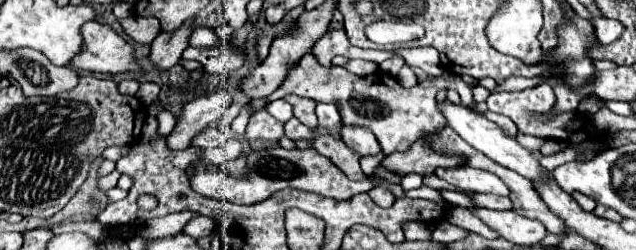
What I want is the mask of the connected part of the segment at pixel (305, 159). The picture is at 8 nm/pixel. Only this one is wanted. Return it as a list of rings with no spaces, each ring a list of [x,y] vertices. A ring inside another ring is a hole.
[[[281,146],[277,148],[267,148],[261,152],[253,152],[247,156],[247,168],[249,168],[249,180],[239,180],[233,178],[227,170],[207,170],[199,172],[191,178],[191,186],[207,196],[207,198],[217,198],[223,202],[231,204],[255,204],[265,198],[269,198],[273,192],[283,190],[283,188],[299,188],[307,192],[315,192],[327,198],[335,200],[345,200],[351,198],[353,194],[367,192],[375,186],[373,180],[363,180],[363,182],[351,182],[329,158],[321,156],[317,150],[307,148],[307,150],[285,150]]]

